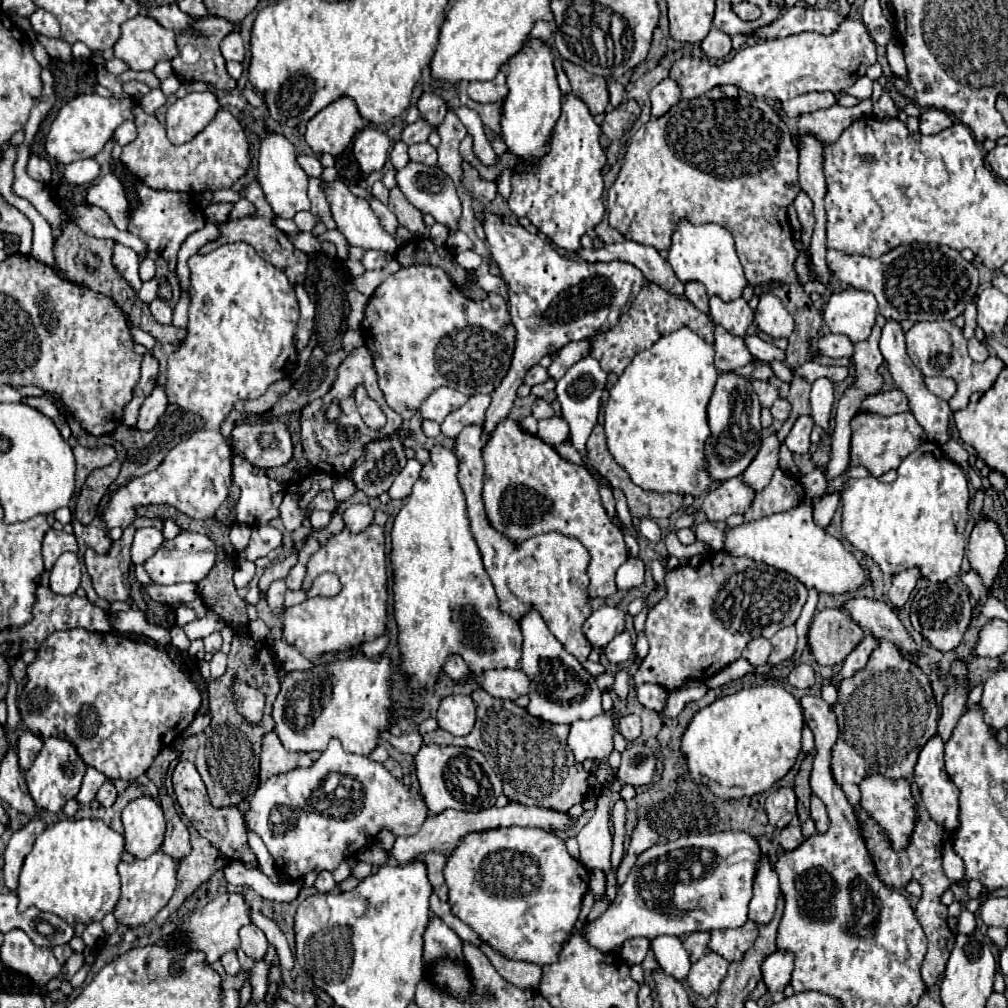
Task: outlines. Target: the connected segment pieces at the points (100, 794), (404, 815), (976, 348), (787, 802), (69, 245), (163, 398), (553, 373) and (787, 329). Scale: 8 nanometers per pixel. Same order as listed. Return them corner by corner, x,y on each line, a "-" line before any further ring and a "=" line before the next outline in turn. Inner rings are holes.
105,782
99,790
97,790
97,802
101,804
101,806
105,806
105,808
109,808
113,802
115,802
115,798
117,798
117,790
115,790
115,786
113,786
113,782
=
331,740
329,748
319,756
317,762
313,762
313,766
295,768
285,774
271,776
265,784
261,784
253,792
251,810
245,816
245,820
249,828
253,828
253,832
257,832
263,838
271,856
275,858
275,864
279,866
279,874
285,876
287,880
291,878
293,882
297,882
307,872
321,872
321,870
333,872
341,864
341,860
349,856
351,850
359,850
363,846
363,842
357,840
359,838
357,832
377,834
381,828
389,828
395,836
411,836
417,834
417,828
421,828
423,820
427,818
427,812
429,810
425,806
425,800
421,800
419,792
405,786
401,780
377,778
377,766
372,765
372,760
367,756
349,754
341,748
339,740
-
331,772
345,776
345,788
339,786
343,794
335,794
335,790
327,790
323,786
323,782
=
975,337
968,341
968,353
972,360
977,363
982,363
989,357
987,346
=
779,788
779,790
771,792
765,800
765,810
767,810
767,818
773,826
777,826
779,830
785,828
791,822
791,818
797,814
795,792
791,788
=
67,222
61,236
55,240
53,246
53,254
55,254
55,264
57,268
73,282
77,284
85,284
89,288
93,288
95,292
103,292
107,296
111,296
121,310
127,314
127,318
131,320
133,326
147,330
155,340
159,340
161,344
177,344
183,342
187,336
185,328
175,328
175,326
161,326
153,320
153,316
149,314
149,308
135,296
137,292
121,278
121,274
115,270
113,262
111,262
111,254
113,254
113,240
99,240
93,236
87,236
75,222
=
155,384
153,392
145,398
141,410
139,410
139,420
137,420
137,430
153,430
159,416
167,410
169,400
167,400
167,388
163,384
=
581,340
581,342
571,342
571,344
563,346
563,348
559,350
559,356
557,356
557,358
551,362
551,366
547,368
549,378
553,378
553,380
563,378
565,372
567,372
575,362
579,362
581,358
585,358
585,340
=
763,294
759,298
755,324
763,334
771,336
773,340
787,338
793,332
793,318
789,316
789,312
785,312
785,306
773,294

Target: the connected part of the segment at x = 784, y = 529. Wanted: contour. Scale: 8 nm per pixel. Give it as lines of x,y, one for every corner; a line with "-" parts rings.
803,502
801,506
783,512
765,516
761,520
743,522
741,526
727,528
723,538
723,550
733,556
745,556
753,562
763,562
777,570
783,570
803,582
807,588
815,588
827,594
843,594
863,586
865,574
859,562
843,544
829,536
823,528
813,522
813,506

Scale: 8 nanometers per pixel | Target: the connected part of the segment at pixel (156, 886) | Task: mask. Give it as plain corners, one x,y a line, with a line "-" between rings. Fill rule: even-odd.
161,850
155,852
153,856
145,858
143,862
121,862
119,866
119,876
121,876
121,900
115,908
115,918
119,924
125,924
129,928
145,926
149,924
159,910
163,910
175,890
177,882
177,860
171,856
165,856

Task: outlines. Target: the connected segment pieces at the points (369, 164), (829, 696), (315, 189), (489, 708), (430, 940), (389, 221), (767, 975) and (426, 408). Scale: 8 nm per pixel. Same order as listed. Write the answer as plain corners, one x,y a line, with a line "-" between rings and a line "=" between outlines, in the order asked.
375,128
361,130
353,140
353,156
363,172
375,172
385,166
391,142
385,132
=
825,678
825,680
823,680
823,686
821,686
821,698
823,698
827,704
831,704
831,706
837,702
837,690
835,690
831,678
=
311,178
309,180
309,200
311,200
311,212
319,218
319,222
323,222
327,229
335,229
335,220
331,216
329,210
329,202
325,198
325,192
321,192
319,188
321,178
=
475,690
477,722
473,732
457,738
441,728
423,736
425,744
441,746
467,746
483,752
487,762
495,766
495,772
503,780
503,794
523,806
539,806
555,812
567,812
573,804
581,804
589,794
589,772
573,758
567,746
569,724
551,724
517,706
513,700
501,700
489,696
485,690
=
433,918
425,930
423,960
425,964
431,964
433,960
437,960
437,956
449,956
453,960
463,960
461,944
463,944
461,938
447,924
443,924
441,918
=
371,198
371,208
373,208
373,212
375,212
375,216
381,220
381,226
383,226
383,230
387,230
391,236
395,236
395,232
397,232
397,218
395,218
395,214
385,206
385,204
381,204
377,198
=
773,952
761,966
763,982
769,992
781,992
789,984
793,972
793,956
789,952
=
441,386
439,390
435,390
421,406
421,416
427,420
435,420
435,422
443,422
447,418
447,414
451,414
453,410
461,408
467,402
467,396
461,394
459,390
453,390
449,386

